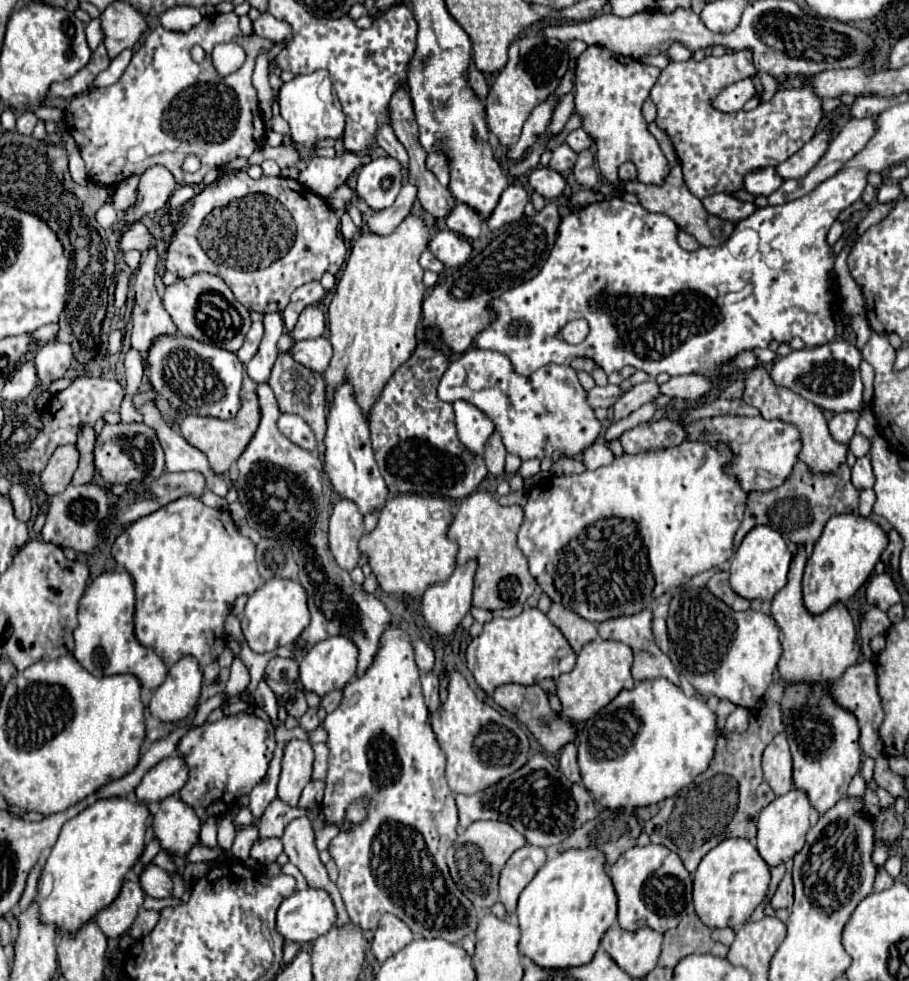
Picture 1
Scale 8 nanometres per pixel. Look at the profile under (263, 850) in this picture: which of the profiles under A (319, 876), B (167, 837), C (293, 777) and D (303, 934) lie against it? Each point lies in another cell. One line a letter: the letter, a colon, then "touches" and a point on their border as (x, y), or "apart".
A: touches (282, 845)
B: apart
C: apart
D: apart

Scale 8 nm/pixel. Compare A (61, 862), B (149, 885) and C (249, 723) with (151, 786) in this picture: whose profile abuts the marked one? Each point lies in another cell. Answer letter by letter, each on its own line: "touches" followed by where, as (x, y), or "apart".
A: touches (139, 801)
B: apart
C: touches (187, 768)

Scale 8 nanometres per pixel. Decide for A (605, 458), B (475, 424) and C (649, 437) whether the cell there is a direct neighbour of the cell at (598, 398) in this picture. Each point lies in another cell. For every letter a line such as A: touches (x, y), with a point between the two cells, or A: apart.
A: apart
B: apart
C: apart

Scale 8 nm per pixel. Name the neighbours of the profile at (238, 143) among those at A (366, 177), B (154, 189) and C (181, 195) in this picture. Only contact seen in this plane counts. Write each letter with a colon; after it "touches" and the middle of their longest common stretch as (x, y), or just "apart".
A: apart
B: touches (166, 169)
C: touches (187, 184)

